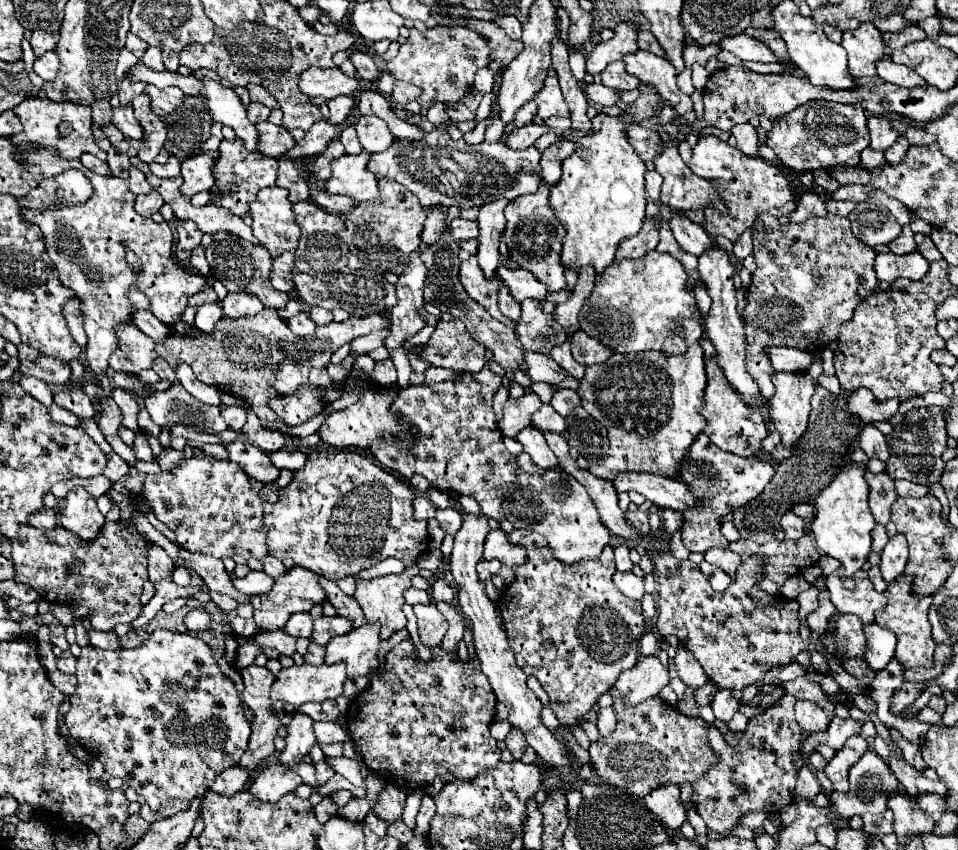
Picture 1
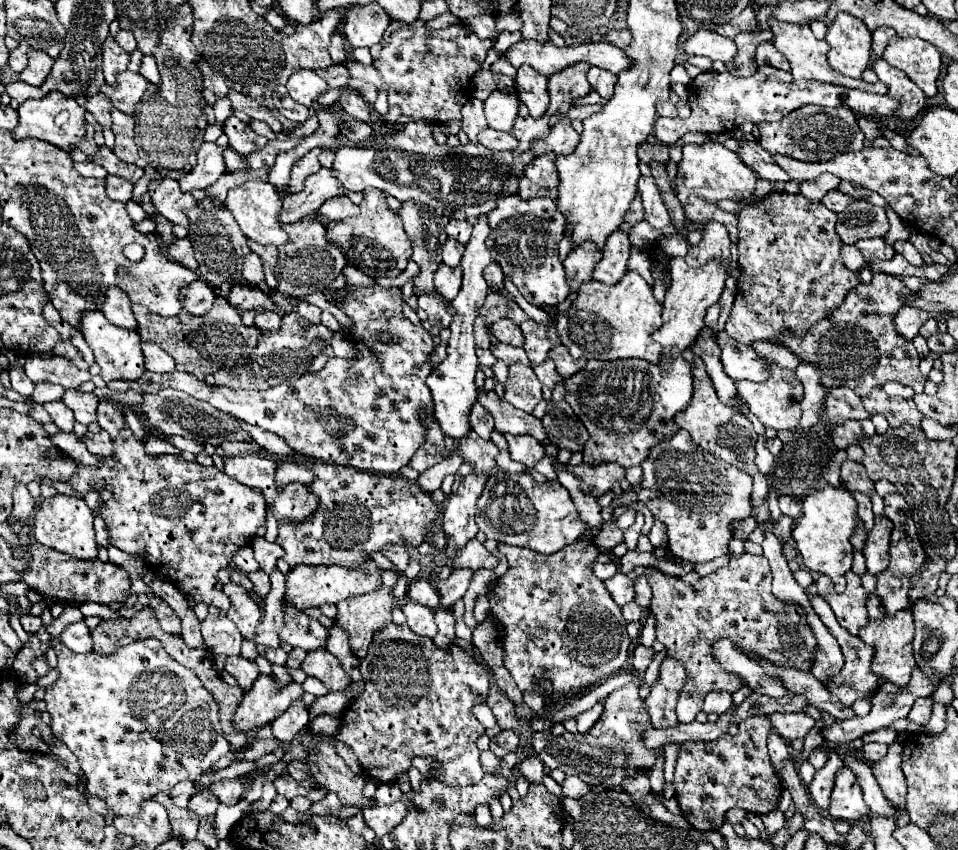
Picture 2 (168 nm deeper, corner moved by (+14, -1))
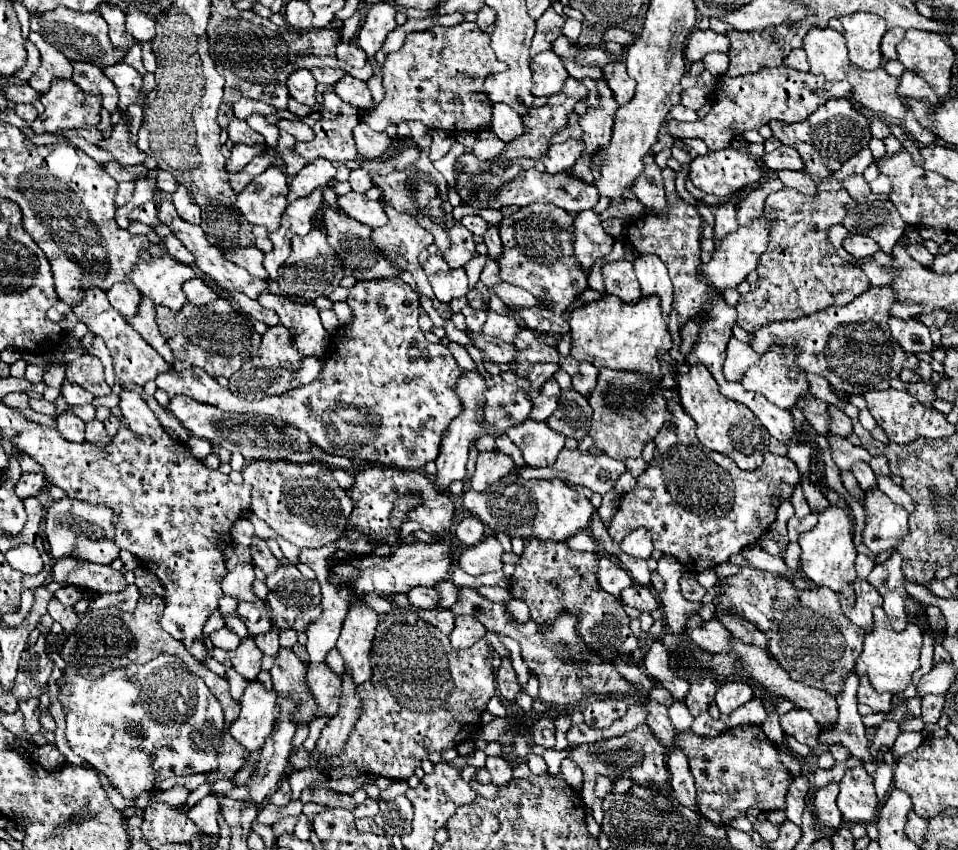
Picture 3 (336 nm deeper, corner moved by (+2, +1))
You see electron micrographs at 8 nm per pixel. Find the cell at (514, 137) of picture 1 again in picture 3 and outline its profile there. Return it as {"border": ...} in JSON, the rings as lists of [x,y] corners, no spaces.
{"border":[[[484,130],[484,132],[476,134],[476,142],[472,146],[472,154],[480,162],[486,162],[486,160],[496,158],[504,150],[504,146],[506,144],[502,140],[498,140],[496,134],[492,134],[492,130]]]}

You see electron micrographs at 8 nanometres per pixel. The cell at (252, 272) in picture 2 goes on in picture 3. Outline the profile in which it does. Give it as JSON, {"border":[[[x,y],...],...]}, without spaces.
{"border":[[[222,248],[222,256],[224,256],[228,262],[234,262],[236,266],[246,268],[246,270],[248,270],[252,276],[256,276],[256,278],[268,278],[268,272],[266,272],[264,266],[262,266],[264,254],[262,254],[258,248],[236,248],[234,252]]]}

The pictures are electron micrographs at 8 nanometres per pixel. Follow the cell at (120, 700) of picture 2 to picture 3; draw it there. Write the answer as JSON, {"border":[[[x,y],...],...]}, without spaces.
{"border":[[[160,654],[144,666],[112,670],[96,682],[82,678],[68,666],[64,678],[68,682],[60,688],[58,700],[66,714],[66,740],[80,758],[108,776],[124,798],[130,800],[144,792],[156,792],[158,784],[170,776],[208,774],[216,768],[216,750],[224,734],[222,708],[200,676],[178,666],[174,668],[174,656]]]}

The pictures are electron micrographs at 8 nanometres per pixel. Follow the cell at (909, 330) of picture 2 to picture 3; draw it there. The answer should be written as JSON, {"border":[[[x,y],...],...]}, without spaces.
{"border":[[[890,318],[888,320],[890,332],[894,340],[900,344],[900,348],[908,354],[920,354],[920,352],[930,352],[934,348],[930,340],[930,332],[922,322],[912,320],[900,320],[900,318]]]}

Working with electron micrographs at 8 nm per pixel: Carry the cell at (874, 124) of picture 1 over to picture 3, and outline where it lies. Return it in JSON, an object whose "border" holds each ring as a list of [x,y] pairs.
{"border":[[[872,120],[870,122],[870,132],[872,132],[872,136],[874,138],[886,138],[888,134],[890,134],[890,126],[888,124],[884,124],[882,120]]]}

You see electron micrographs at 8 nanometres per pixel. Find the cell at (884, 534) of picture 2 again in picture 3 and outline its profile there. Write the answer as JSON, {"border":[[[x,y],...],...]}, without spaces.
{"border":[[[878,486],[864,492],[862,506],[866,510],[866,526],[862,532],[864,544],[876,554],[896,548],[900,538],[908,534],[908,512],[880,492]]]}

